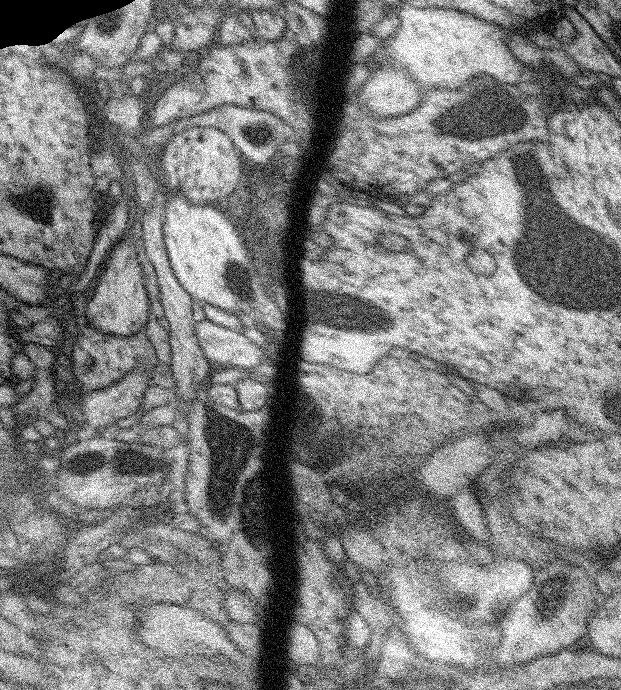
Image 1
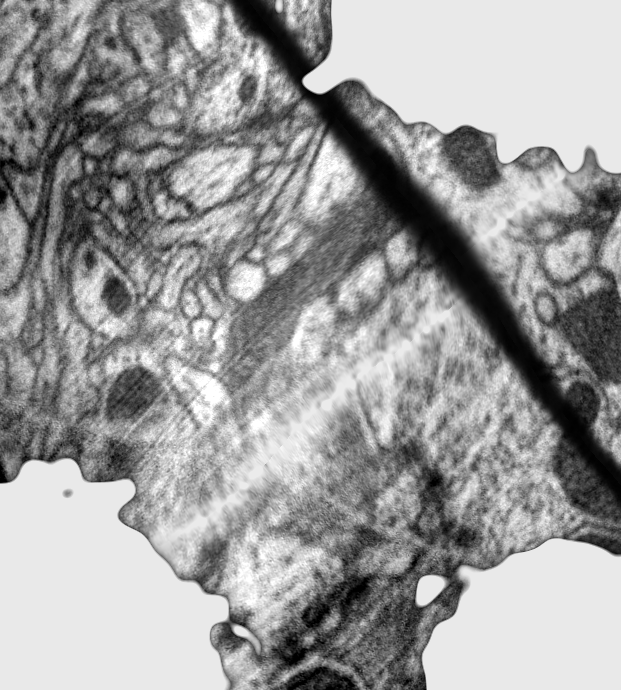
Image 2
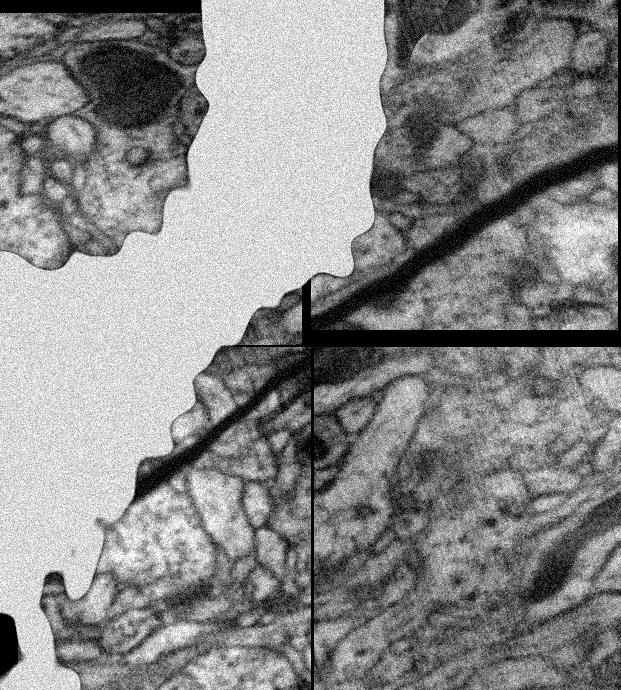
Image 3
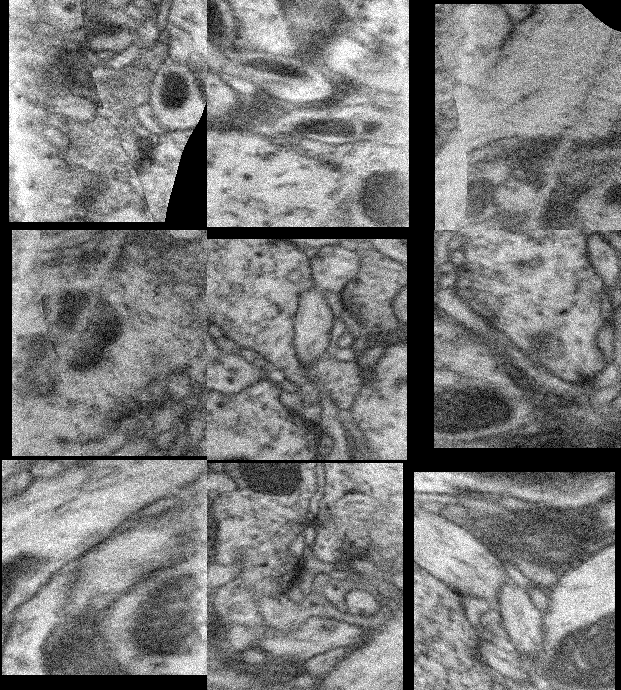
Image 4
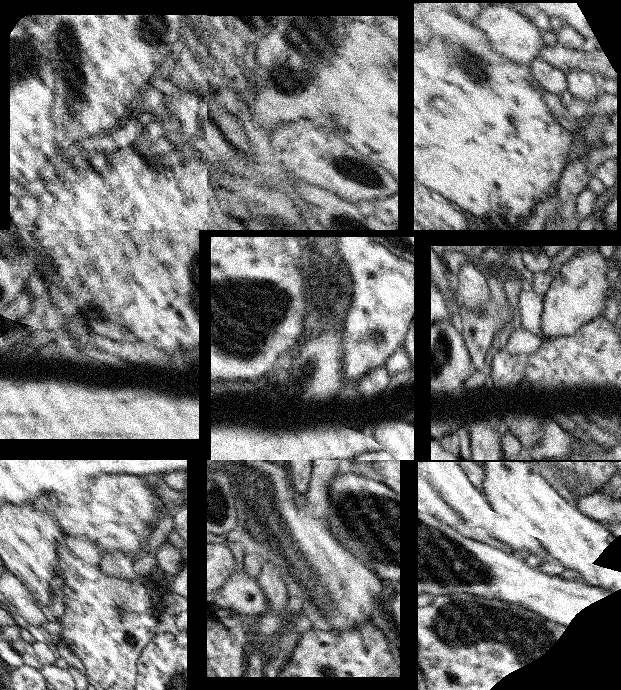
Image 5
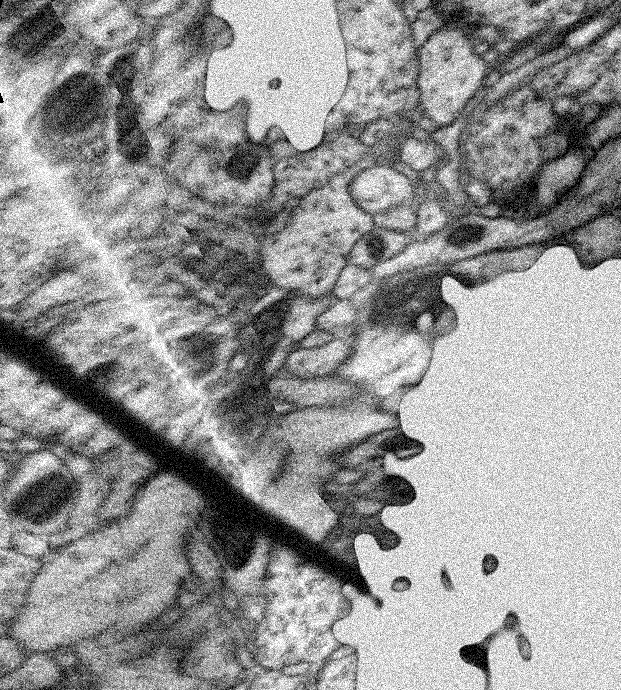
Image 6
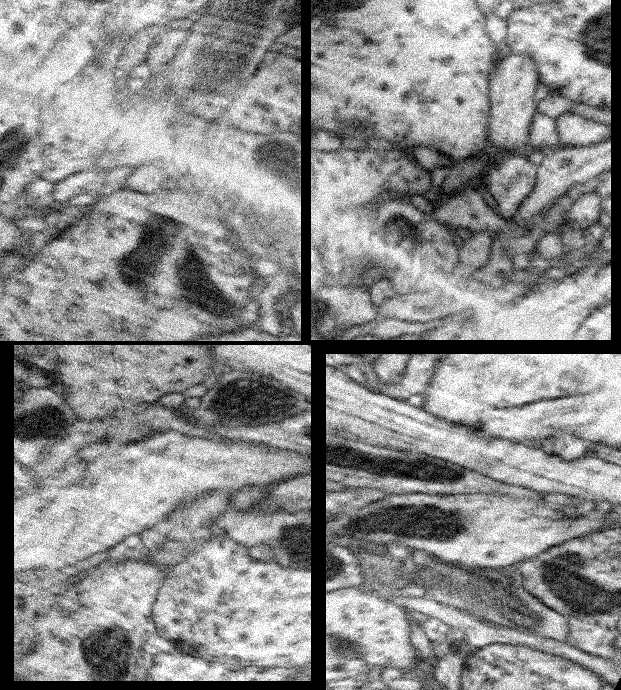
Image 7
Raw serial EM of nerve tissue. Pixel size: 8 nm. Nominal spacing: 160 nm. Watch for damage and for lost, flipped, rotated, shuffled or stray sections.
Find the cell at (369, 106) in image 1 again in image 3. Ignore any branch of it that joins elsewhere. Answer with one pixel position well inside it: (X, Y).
(75, 136)

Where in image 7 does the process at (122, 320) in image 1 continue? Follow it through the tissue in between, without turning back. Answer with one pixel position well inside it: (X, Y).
(513, 82)

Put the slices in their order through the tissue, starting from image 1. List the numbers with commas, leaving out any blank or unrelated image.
1, 2, 3, 4, 5, 6, 7

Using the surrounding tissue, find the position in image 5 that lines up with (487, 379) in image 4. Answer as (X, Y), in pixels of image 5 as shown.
(452, 637)

